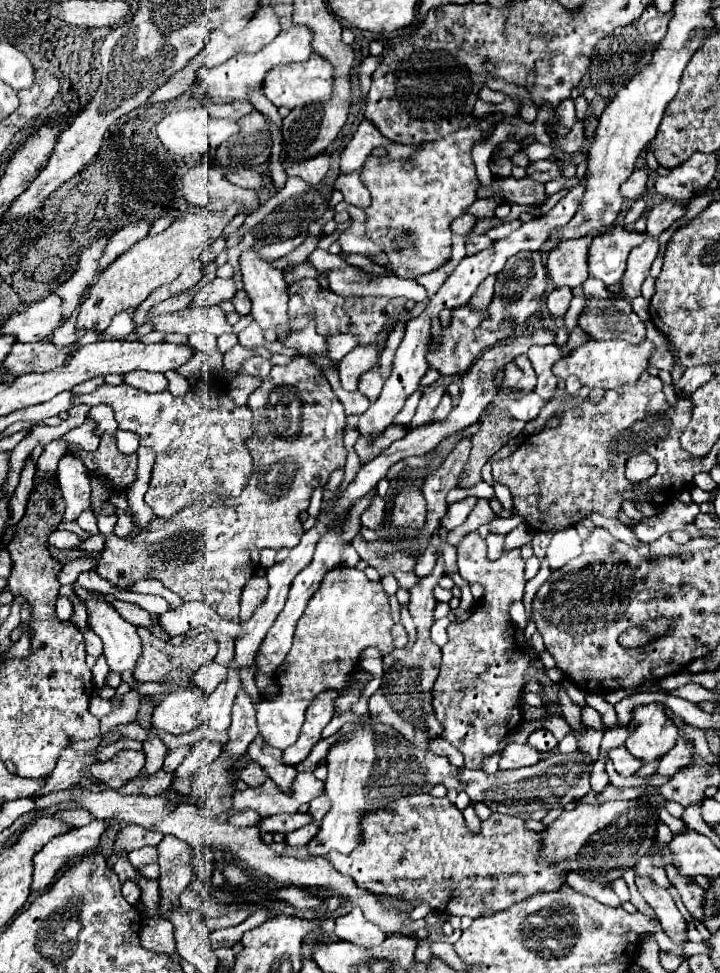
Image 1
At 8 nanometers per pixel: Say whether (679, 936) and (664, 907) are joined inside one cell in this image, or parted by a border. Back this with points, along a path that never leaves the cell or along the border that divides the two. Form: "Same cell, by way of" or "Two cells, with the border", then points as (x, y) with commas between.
Same cell, by way of (671, 923)

